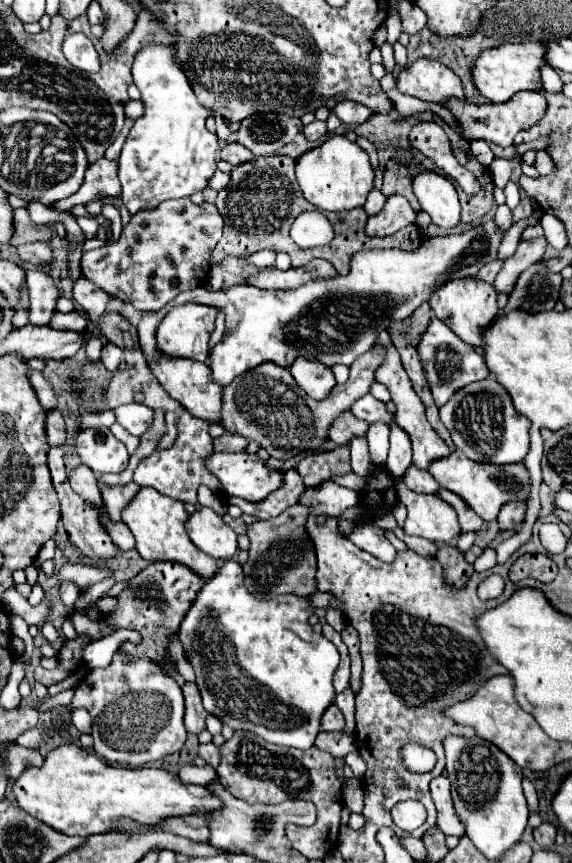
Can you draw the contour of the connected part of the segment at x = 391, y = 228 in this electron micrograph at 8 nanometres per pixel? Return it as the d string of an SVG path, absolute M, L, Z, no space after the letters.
M393 195L387 199L381 213L367 219L365 231L369 231L369 235L387 237L387 235L397 233L399 229L403 229L407 225L413 225L415 217L417 217L417 213L413 211L413 207L409 205L409 201L405 197Z

